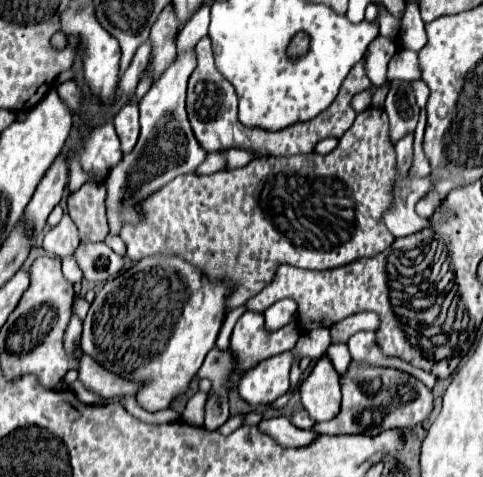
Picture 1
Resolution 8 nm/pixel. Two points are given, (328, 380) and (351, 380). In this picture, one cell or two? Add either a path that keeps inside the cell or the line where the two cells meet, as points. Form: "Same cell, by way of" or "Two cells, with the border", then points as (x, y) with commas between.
Two cells, with the border (316, 423), (331, 421), (339, 414), (341, 397), (340, 375)

